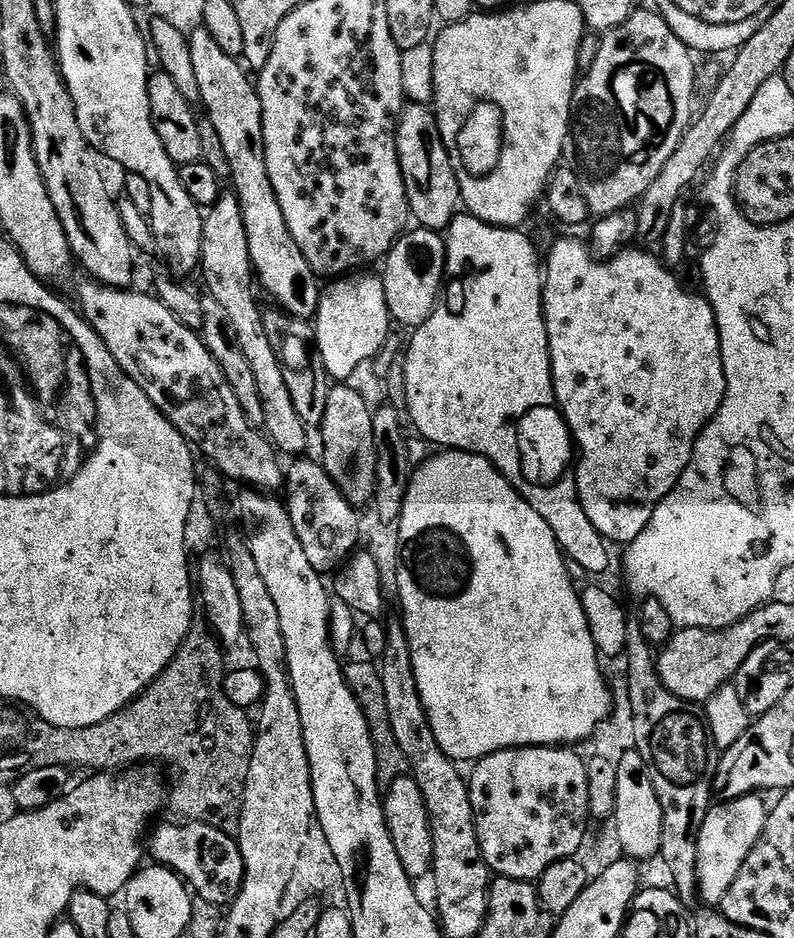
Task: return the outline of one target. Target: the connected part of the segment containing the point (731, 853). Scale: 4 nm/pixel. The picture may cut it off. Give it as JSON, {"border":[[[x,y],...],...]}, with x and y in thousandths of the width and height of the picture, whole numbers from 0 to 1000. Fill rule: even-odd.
{"border":[[[924,853],[924,859],[918,859],[916,855],[907,855],[903,856],[903,861],[897,861],[893,864],[892,867],[885,867],[884,873],[880,875],[879,878],[879,886],[875,888],[877,892],[877,945],[879,948],[879,955],[883,955],[884,958],[892,959],[898,955],[898,957],[906,957],[914,953],[914,949],[919,947],[922,941],[924,940],[924,936],[927,935],[924,932],[924,928],[931,928],[937,920],[935,919],[935,913],[940,912],[940,906],[946,906],[945,898],[950,898],[950,891],[955,890],[955,885],[962,885],[962,878],[960,876],[960,872],[967,872],[967,870],[960,870],[960,864],[965,859],[950,859],[947,855],[929,855]]]}

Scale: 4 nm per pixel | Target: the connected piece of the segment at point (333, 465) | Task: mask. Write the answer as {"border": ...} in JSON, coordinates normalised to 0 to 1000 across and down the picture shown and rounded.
{"border":[[[423,412],[413,419],[413,432],[401,464],[408,472],[406,494],[416,514],[433,529],[435,538],[455,544],[470,536],[472,527],[472,488],[463,479],[470,440],[452,420],[438,412]]]}

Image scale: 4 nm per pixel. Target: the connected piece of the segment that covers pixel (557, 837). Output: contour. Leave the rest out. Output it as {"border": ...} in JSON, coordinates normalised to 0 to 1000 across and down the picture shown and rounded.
{"border":[[[676,795],[673,797],[640,797],[635,802],[623,802],[620,806],[611,806],[608,810],[598,816],[594,828],[588,828],[589,857],[594,861],[594,876],[599,882],[599,898],[605,903],[605,910],[616,931],[626,935],[636,934],[644,938],[664,938],[666,940],[679,939],[690,924],[698,923],[708,917],[724,914],[729,900],[733,898],[738,882],[736,874],[741,869],[741,820],[737,807],[730,807],[725,800],[715,795]]]}

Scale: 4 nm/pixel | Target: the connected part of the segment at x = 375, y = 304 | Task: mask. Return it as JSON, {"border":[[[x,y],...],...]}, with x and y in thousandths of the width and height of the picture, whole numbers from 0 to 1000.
{"border":[[[438,292],[423,296],[408,312],[402,312],[395,334],[395,371],[401,383],[412,400],[423,407],[438,407],[450,400],[447,398],[462,384],[469,384],[484,371],[489,362],[489,345],[491,338],[482,311],[482,301],[477,293],[453,294],[458,292]]]}

